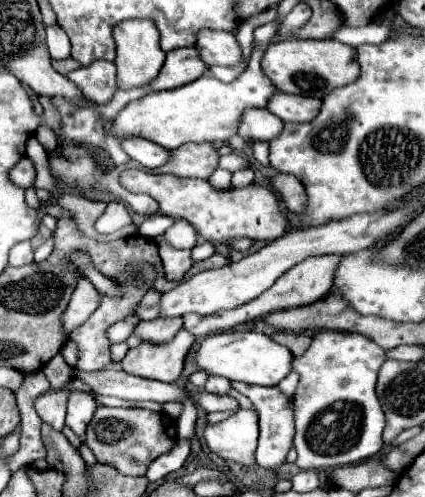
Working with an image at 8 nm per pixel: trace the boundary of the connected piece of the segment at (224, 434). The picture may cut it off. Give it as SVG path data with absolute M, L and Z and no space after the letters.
M237 410L223 422L207 424L203 432L207 446L223 460L255 464L255 446L259 436L255 410Z

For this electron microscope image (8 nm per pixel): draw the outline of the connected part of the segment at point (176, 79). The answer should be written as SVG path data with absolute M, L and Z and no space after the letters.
M181 48L167 54L167 60L157 74L157 78L149 84L151 90L173 90L185 84L191 84L199 76L207 72L207 66L201 62L195 48Z

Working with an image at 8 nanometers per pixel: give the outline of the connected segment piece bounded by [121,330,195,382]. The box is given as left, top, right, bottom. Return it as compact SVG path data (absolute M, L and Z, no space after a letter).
M179 330L179 334L169 344L147 344L141 342L137 348L129 350L121 360L121 368L127 374L159 380L159 382L175 382L183 370L183 360L195 342L195 336L187 330Z

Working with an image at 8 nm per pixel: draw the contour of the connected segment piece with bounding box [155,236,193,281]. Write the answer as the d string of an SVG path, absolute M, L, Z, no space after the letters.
M157 236L155 242L159 244L159 255L166 278L170 281L183 280L183 276L187 274L187 270L189 270L191 264L193 264L191 250L171 248L171 246L163 240L163 236Z

